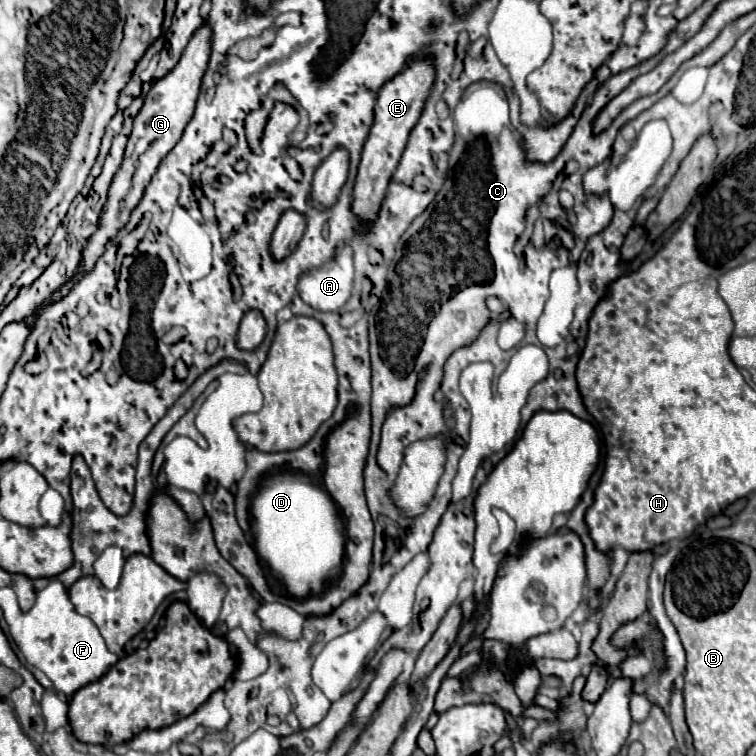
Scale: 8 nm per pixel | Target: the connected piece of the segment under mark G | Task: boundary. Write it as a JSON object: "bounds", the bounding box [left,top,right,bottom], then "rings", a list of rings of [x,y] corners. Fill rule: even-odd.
{"bounds":[49,27,211,303],"rings":[[[201,27],[195,31],[195,35],[191,37],[189,45],[185,47],[179,63],[173,67],[173,71],[169,71],[165,77],[157,79],[151,87],[151,91],[147,93],[145,97],[145,103],[141,107],[141,111],[137,113],[135,121],[133,121],[133,131],[129,135],[129,141],[127,141],[127,149],[125,149],[125,157],[123,157],[123,163],[119,167],[119,171],[115,173],[113,177],[113,183],[109,187],[109,195],[107,195],[107,203],[101,211],[101,217],[99,217],[99,227],[97,231],[87,239],[85,247],[83,247],[83,253],[81,253],[81,261],[75,269],[75,275],[65,281],[51,297],[49,297],[49,303],[55,303],[63,297],[69,295],[69,291],[81,281],[83,275],[91,273],[97,259],[105,253],[107,249],[107,243],[117,237],[117,233],[127,225],[129,221],[129,215],[131,211],[139,205],[151,177],[157,173],[157,167],[159,163],[163,161],[163,157],[175,147],[175,143],[181,139],[181,133],[185,129],[185,125],[189,123],[191,115],[193,115],[193,109],[195,109],[195,99],[197,99],[197,93],[199,93],[199,83],[201,83],[201,77],[203,77],[203,71],[207,69],[207,59],[209,59],[209,37],[211,37],[211,31],[209,27]]]}

